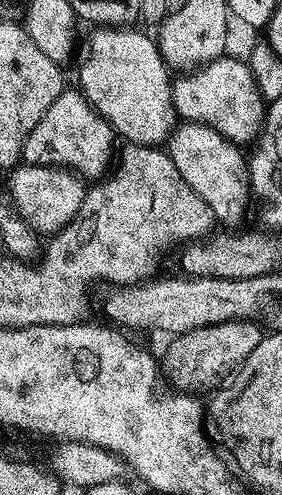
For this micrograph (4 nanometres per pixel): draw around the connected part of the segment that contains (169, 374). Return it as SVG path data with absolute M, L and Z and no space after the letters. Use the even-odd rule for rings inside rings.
M224 322L195 328L170 341L173 343L166 348L165 359L162 357L159 362L160 373L182 395L201 396L204 390L216 391L255 352L262 337L262 327L256 322Z

